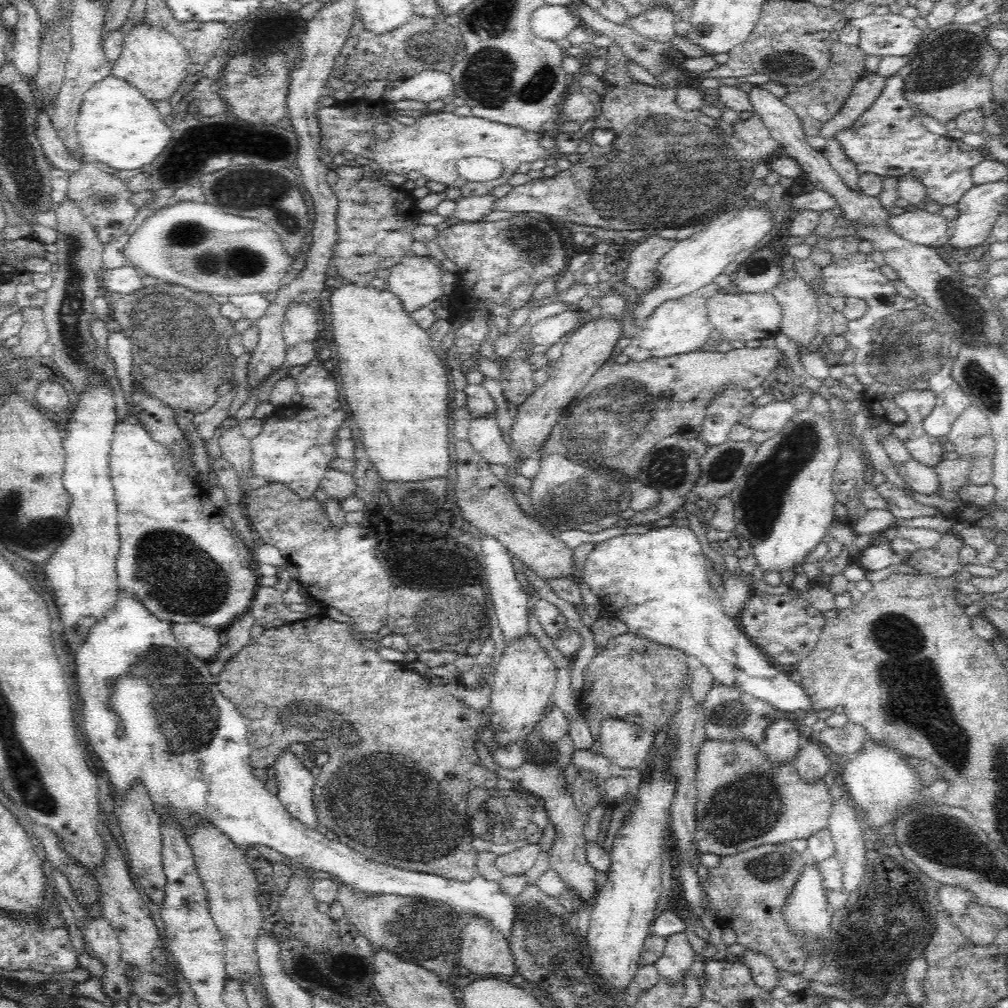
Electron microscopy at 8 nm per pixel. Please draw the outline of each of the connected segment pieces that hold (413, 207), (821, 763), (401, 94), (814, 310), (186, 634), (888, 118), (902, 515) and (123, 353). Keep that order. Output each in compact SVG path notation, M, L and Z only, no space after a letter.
M358 164L333 166L338 181L333 186L337 196L337 241L333 248L333 261L336 270L346 282L367 286L376 277L378 270L392 268L400 264L404 256L412 256L414 230L419 226L420 210L414 196L402 186L381 184L372 179L369 173L358 170Z
M805 739L802 740L800 754L798 754L794 766L806 784L814 786L814 784L822 782L834 765L834 761L822 746L807 742Z
M426 70L412 79L401 81L400 86L386 89L383 101L399 102L402 100L418 100L428 104L455 95L455 83L446 72Z
M801 278L783 280L769 292L782 309L777 335L792 340L800 361L812 352L812 342L820 335L819 310L811 286Z
M173 624L171 630L175 639L192 654L201 659L210 659L218 652L220 632L202 624Z
M898 73L889 77L885 92L873 108L833 138L861 175L874 173L880 177L901 177L912 173L926 185L930 201L941 209L957 207L961 198L975 185L971 181L970 171L991 156L983 147L964 152L954 139L929 132L908 101L905 80Z
M888 480L877 487L877 491L887 502L887 509L894 515L894 518L898 518L898 520L924 518L924 516L940 514L940 512L937 512L937 507L918 503L911 493L900 489Z
M121 331L109 333L107 336L109 356L114 360L116 375L121 382L126 401L129 404L131 389L131 371L133 366L133 350L130 339Z

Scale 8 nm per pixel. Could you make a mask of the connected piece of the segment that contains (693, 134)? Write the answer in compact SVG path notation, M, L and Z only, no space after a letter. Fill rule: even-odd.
M611 43L606 47L605 54L605 70L602 74L601 80L606 85L606 94L602 97L603 105L602 112L598 114L597 123L594 125L594 129L610 129L610 132L614 132L616 139L614 144L610 144L608 147L600 147L595 143L592 143L591 150L588 153L582 154L581 159L577 164L571 166L570 169L559 170L552 177L542 177L540 179L531 179L530 182L512 187L508 194L501 198L496 198L492 206L493 212L509 212L512 215L517 213L535 213L538 215L544 215L550 218L557 225L562 224L574 224L578 226L596 227L598 230L604 231L619 231L620 235L625 238L626 231L643 230L646 231L647 236L659 236L661 229L673 228L682 229L694 225L703 225L706 221L715 219L719 214L725 213L730 210L734 202L745 198L744 191L748 188L748 184L754 179L753 168L763 161L769 162L773 158L773 150L778 147L778 143L772 139L771 133L764 125L762 118L755 115L746 121L741 121L734 125L735 136L726 135L723 130L718 126L715 119L715 114L707 110L682 110L678 107L677 99L678 92L681 90L680 77L682 77L683 69L676 63L670 63L666 61L664 68L662 68L662 74L654 76L656 82L654 84L644 84L644 82L638 82L634 79L632 72L628 64L633 62L638 66L636 61L626 56L626 53L622 50L622 47L618 43Z

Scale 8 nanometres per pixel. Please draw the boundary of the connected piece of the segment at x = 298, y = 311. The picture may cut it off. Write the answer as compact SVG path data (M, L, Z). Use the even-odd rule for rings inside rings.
M292 304L290 310L284 314L284 324L282 324L283 341L286 350L294 350L300 344L312 344L316 342L321 335L318 333L318 314L316 308L309 306L299 306Z

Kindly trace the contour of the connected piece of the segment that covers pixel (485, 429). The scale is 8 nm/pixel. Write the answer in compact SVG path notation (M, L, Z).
M495 412L475 418L471 422L468 440L474 445L474 449L478 450L489 464L506 464L507 470L512 470L516 466L510 455L509 444L504 438L504 432Z

